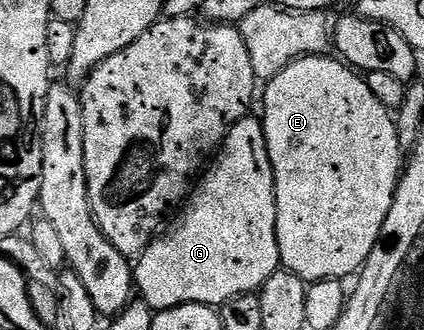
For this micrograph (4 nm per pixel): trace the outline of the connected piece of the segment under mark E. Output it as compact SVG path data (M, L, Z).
M329 54L320 56L303 56L291 62L275 78L264 85L265 88L265 137L267 138L267 154L271 158L271 170L275 182L275 198L277 199L277 245L281 255L281 268L295 274L309 284L317 284L320 280L344 281L345 276L356 277L367 262L371 250L375 250L375 242L379 238L379 230L383 230L383 218L387 218L387 210L391 210L391 202L395 198L397 179L403 167L403 149L401 136L397 132L394 113L375 94L371 94L371 86L367 86L365 76L350 65Z

